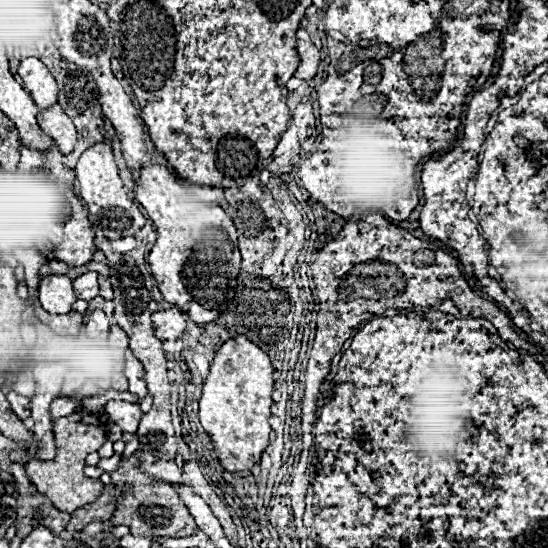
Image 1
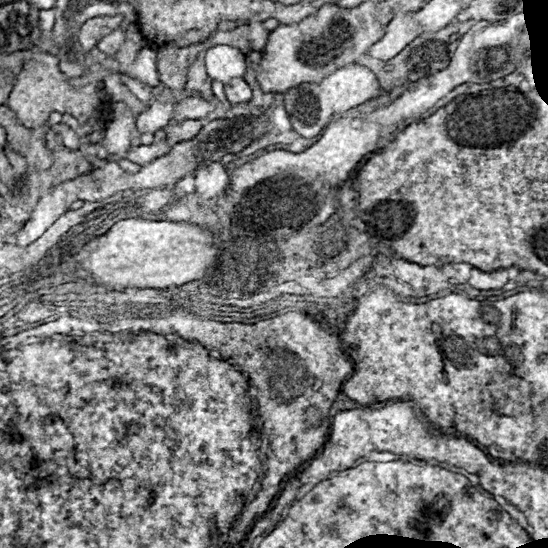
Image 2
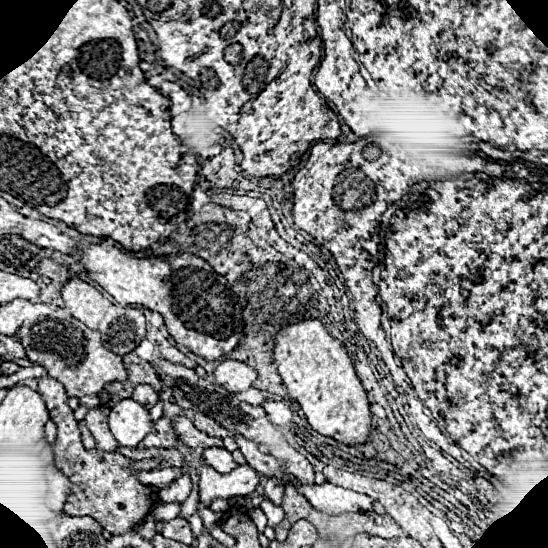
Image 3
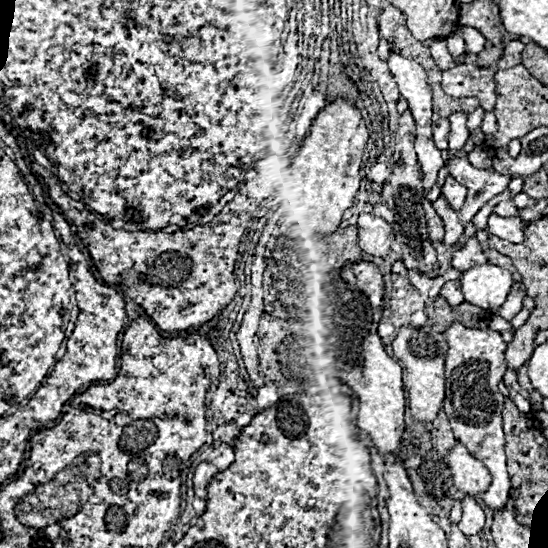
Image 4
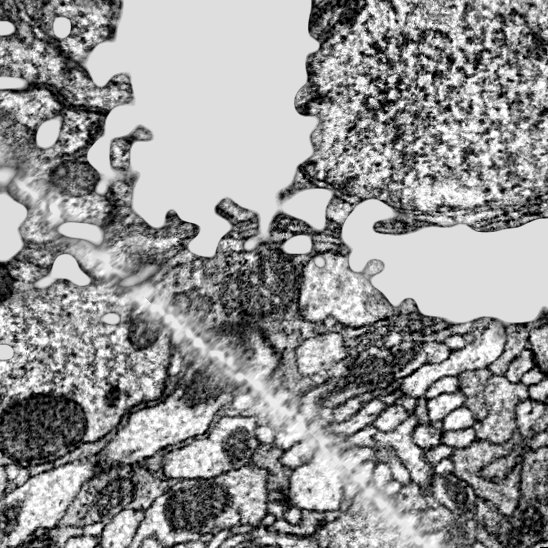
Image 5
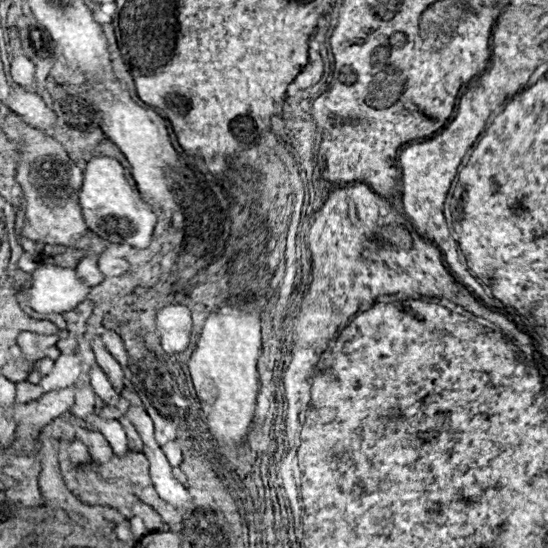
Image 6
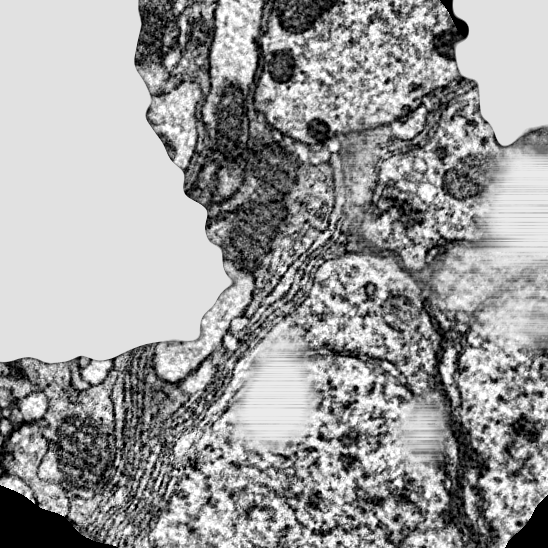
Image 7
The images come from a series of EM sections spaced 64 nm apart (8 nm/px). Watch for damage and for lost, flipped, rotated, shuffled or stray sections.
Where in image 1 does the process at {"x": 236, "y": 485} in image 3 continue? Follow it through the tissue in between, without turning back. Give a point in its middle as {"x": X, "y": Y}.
{"x": 127, "y": 414}

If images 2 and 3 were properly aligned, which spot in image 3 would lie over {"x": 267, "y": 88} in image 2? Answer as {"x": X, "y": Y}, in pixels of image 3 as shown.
{"x": 126, "y": 373}

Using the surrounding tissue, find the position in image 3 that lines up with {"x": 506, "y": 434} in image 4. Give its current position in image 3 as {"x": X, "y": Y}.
{"x": 5, "y": 338}

